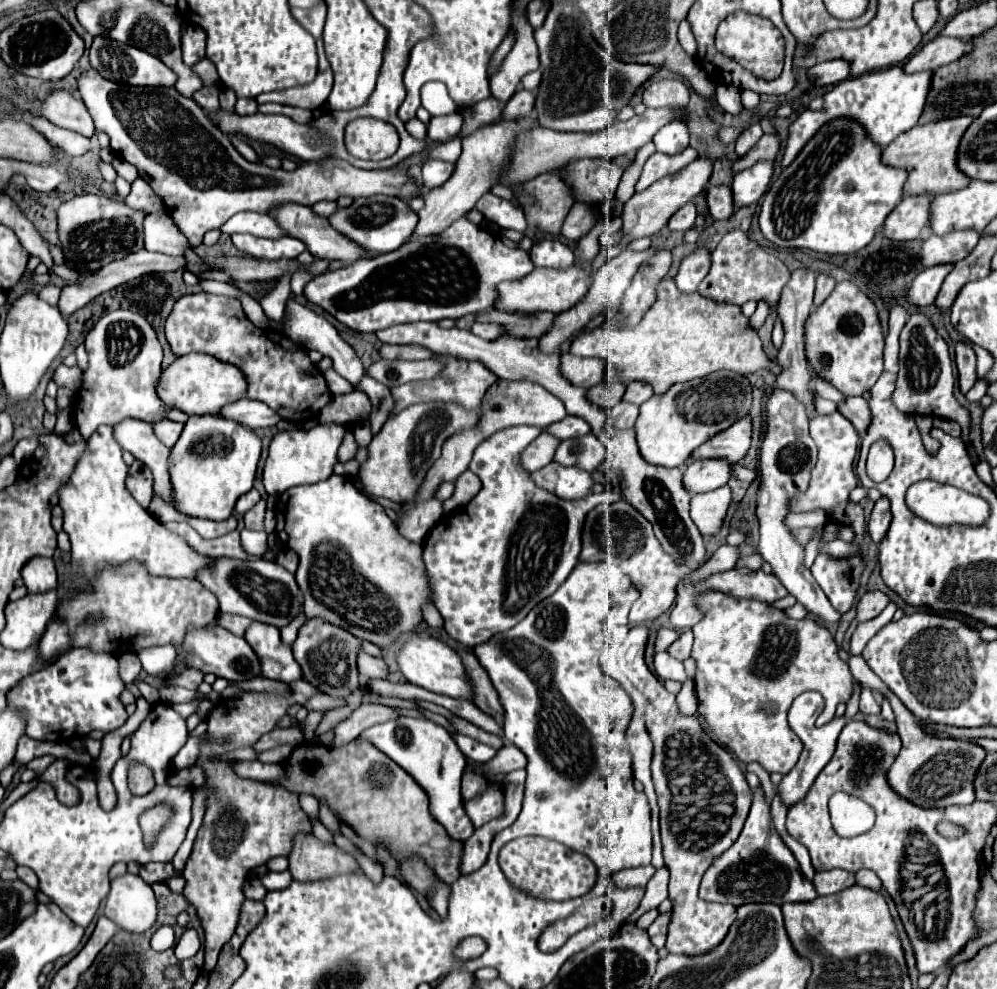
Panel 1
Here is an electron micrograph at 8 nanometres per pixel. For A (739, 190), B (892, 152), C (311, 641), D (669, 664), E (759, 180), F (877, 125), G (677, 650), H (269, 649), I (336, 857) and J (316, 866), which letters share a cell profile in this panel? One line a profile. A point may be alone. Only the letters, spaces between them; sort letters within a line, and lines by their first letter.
A E
B
C
D
F
G
H
I J

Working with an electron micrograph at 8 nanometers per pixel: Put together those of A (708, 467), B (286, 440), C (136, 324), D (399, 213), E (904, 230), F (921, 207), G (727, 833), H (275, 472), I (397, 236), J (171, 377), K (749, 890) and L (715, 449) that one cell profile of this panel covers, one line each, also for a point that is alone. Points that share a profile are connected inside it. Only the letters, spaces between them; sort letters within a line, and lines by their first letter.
A
B H
C
D I
E F
G
J
K
L

